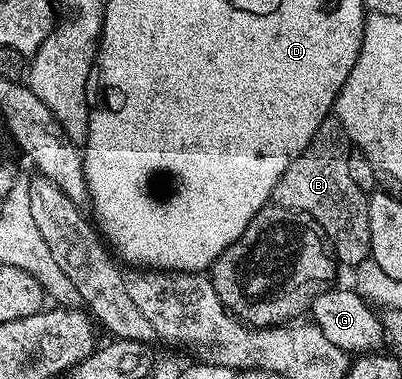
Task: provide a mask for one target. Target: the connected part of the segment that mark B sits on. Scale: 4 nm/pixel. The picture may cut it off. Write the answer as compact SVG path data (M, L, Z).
M327 117L321 127L317 127L313 139L309 139L305 151L301 151L301 155L289 163L285 175L277 179L271 201L283 209L311 217L320 234L333 246L336 262L340 266L356 267L371 256L371 236L368 194L359 189L349 175L349 159L352 156L353 146L345 127L341 127L338 117Z

